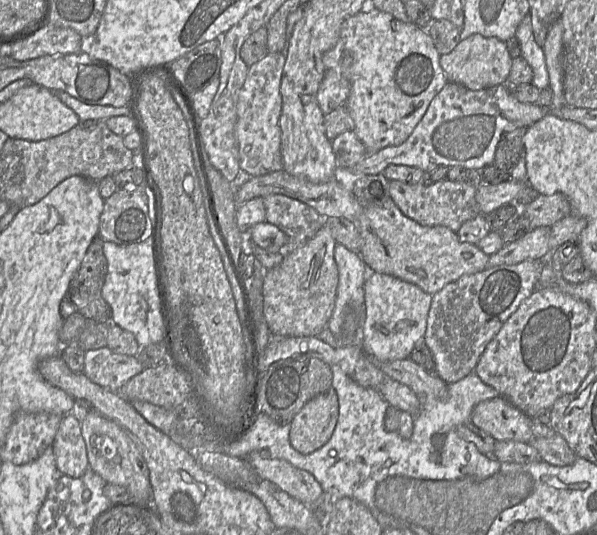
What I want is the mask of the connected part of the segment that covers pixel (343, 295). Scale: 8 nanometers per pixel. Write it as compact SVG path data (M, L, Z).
M340 243L335 246L334 256L339 271L339 283L334 310L327 327L336 335L342 332L348 308L365 303L364 281L370 269L357 252Z

